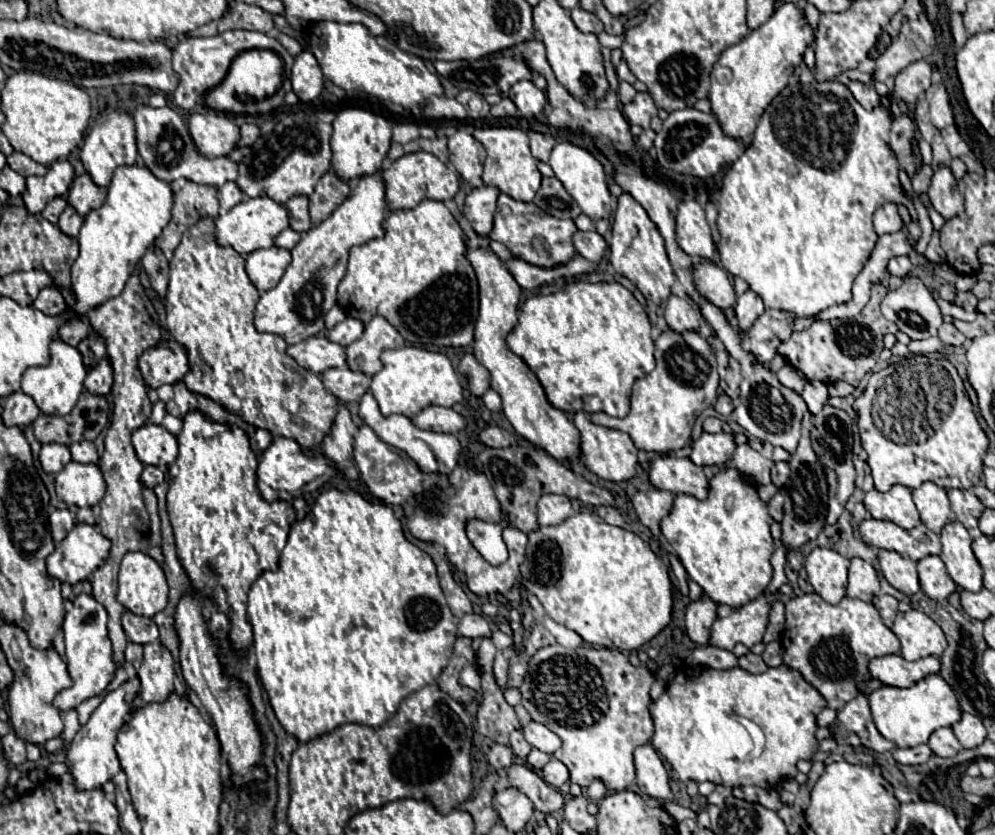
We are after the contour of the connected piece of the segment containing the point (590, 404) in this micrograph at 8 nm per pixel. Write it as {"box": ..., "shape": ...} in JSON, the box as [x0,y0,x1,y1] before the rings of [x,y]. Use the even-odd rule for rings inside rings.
{"box":[506,282,656,418],"shape":[[[570,282],[560,292],[528,298],[506,342],[536,374],[548,402],[566,414],[582,410],[624,418],[634,380],[650,374],[656,364],[650,320],[632,292],[616,282]]]}

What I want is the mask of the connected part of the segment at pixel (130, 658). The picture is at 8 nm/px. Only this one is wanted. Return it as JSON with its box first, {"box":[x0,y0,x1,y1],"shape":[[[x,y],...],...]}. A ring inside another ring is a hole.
{"box":[124,642,142,668],"shape":[[[128,642],[124,656],[126,656],[126,662],[130,662],[134,668],[138,668],[140,662],[142,662],[142,646],[134,644],[134,642]]]}

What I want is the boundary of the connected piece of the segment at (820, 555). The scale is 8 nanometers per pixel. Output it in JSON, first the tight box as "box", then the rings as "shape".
{"box":[806,548,850,604],"shape":[[[814,548],[806,558],[808,582],[828,604],[838,604],[846,596],[848,566],[850,562],[838,552]]]}

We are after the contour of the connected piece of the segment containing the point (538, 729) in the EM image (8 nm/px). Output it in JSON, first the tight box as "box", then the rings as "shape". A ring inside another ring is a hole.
{"box":[522,722,562,756],"shape":[[[530,722],[526,728],[522,728],[522,732],[524,732],[526,740],[528,740],[534,748],[538,748],[538,750],[550,754],[550,756],[562,746],[562,740],[560,740],[554,732],[550,732],[544,724]]]}

